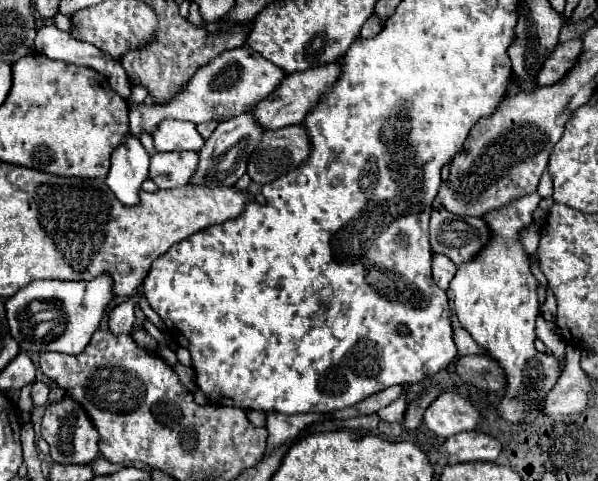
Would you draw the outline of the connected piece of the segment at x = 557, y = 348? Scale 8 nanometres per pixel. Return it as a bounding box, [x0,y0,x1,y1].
[536,314,566,358]

